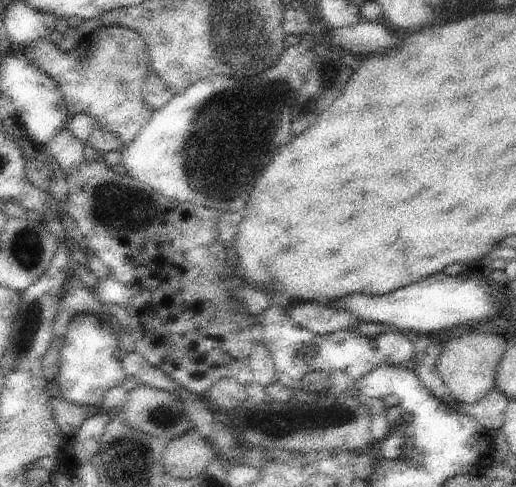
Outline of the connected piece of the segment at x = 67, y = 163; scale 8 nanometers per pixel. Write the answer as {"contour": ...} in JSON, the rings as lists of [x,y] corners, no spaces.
{"contour":[[[67,125],[46,146],[48,153],[57,161],[67,179],[71,174],[74,174],[75,168],[85,158],[83,148],[85,148],[86,144],[73,136]]]}

